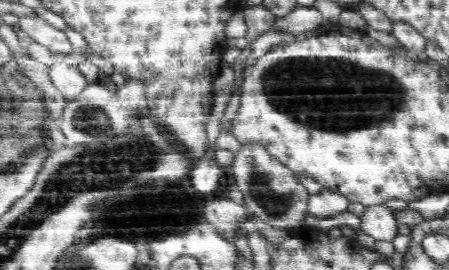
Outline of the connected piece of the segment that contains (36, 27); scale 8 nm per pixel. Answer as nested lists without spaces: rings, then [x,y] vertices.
[[[21,17],[19,26],[29,39],[46,46],[55,54],[69,54],[75,50],[62,30],[53,28],[41,17]]]

